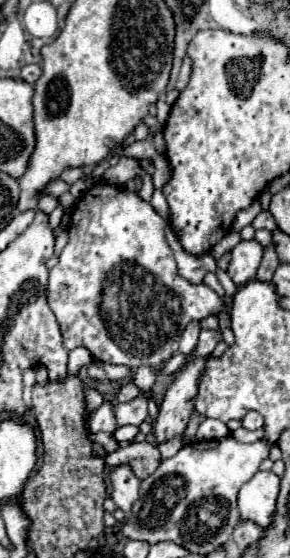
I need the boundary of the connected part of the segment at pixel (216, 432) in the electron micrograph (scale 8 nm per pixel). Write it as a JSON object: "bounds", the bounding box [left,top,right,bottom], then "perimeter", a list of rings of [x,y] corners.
{"bounds":[196,418,230,440],"perimeter":[[[206,418],[206,420],[200,424],[198,432],[196,432],[196,440],[216,440],[216,438],[224,438],[224,436],[228,436],[228,434],[230,434],[230,432],[228,432],[228,428],[226,428],[224,422]]]}

